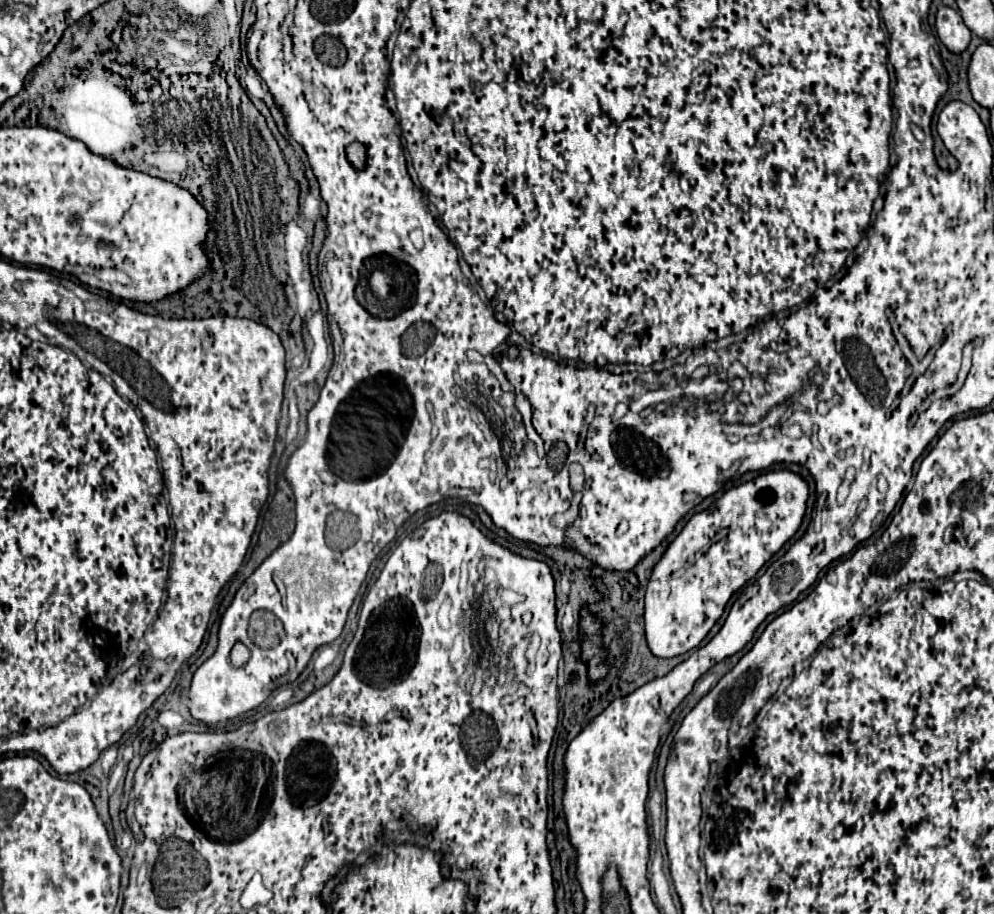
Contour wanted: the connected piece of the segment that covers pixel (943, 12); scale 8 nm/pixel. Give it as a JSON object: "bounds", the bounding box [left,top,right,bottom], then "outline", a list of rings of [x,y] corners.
{"bounds":[935,5,971,53],"outline":[[[947,5],[939,7],[939,11],[937,11],[935,29],[937,29],[937,35],[939,35],[941,43],[951,53],[965,51],[967,45],[969,45],[969,41],[971,41],[971,31],[963,23],[963,17],[955,9],[951,9]]]}

